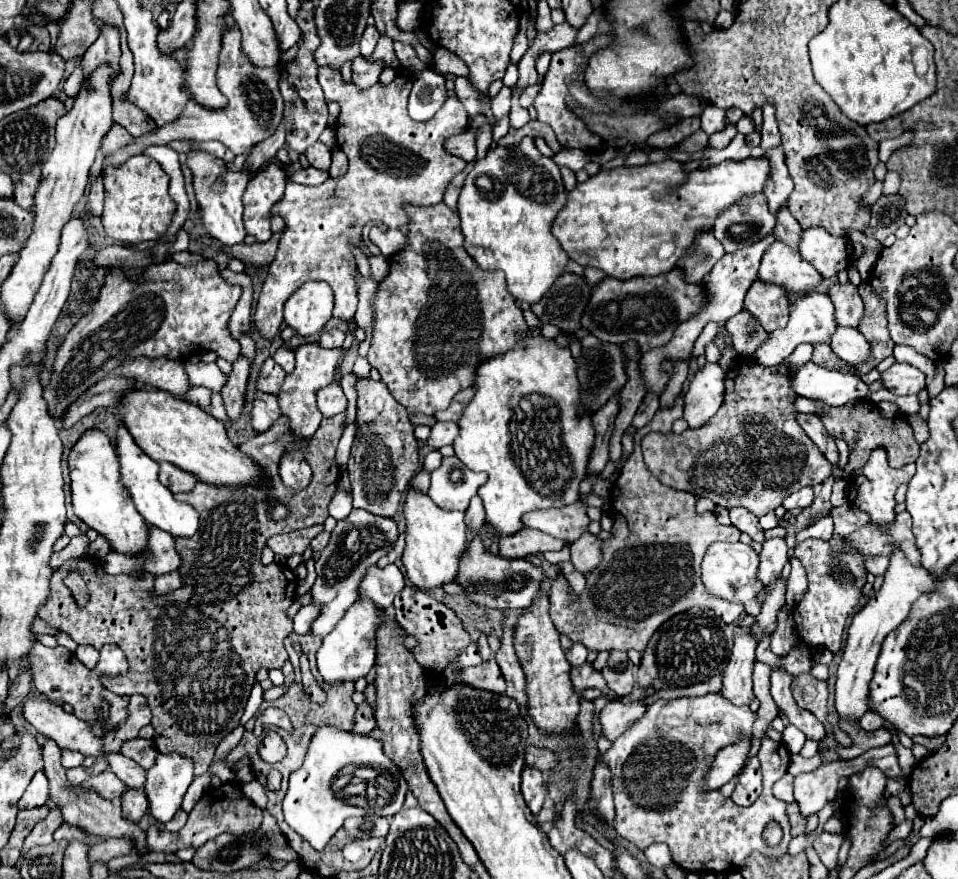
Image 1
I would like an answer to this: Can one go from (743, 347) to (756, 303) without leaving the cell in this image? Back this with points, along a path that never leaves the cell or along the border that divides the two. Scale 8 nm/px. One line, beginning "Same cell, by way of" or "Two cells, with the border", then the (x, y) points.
Two cells, with the border (744, 308), (755, 315), (763, 329), (770, 334)

